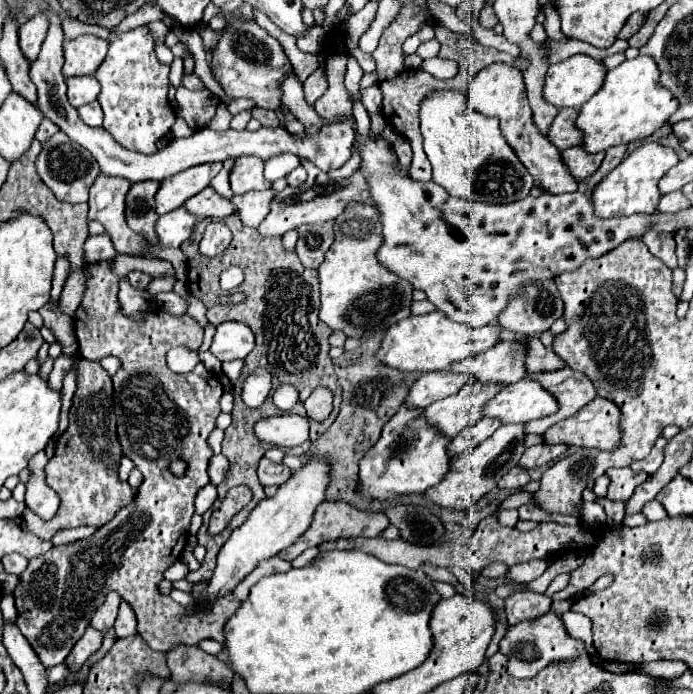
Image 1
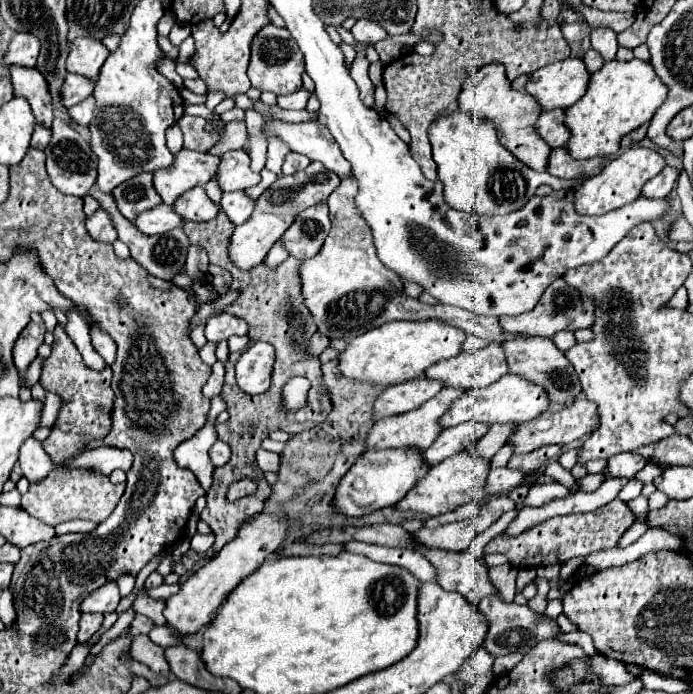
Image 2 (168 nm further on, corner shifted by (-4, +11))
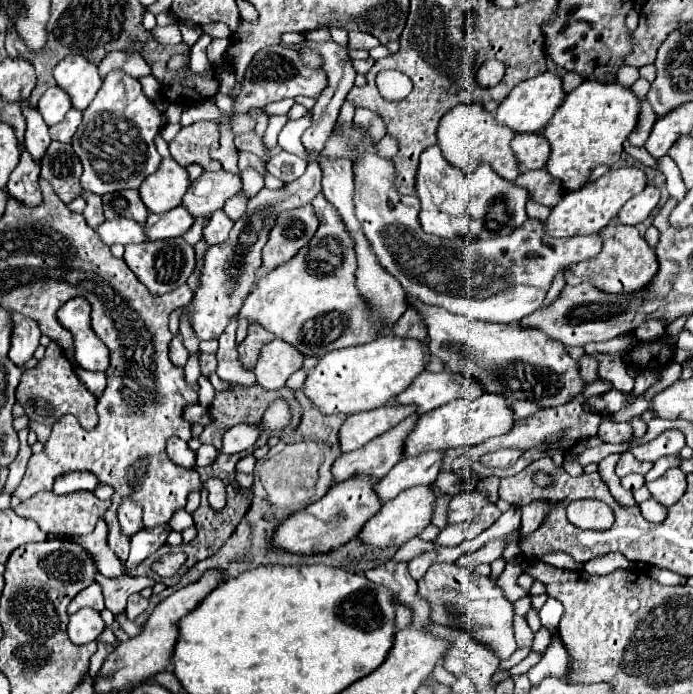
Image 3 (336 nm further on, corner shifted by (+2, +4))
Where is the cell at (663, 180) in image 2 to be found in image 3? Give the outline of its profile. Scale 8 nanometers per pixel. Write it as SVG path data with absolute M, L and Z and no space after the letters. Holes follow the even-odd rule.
M646 186L634 200L628 200L618 214L620 224L640 224L648 218L648 214L656 208L660 200L660 190L656 186Z

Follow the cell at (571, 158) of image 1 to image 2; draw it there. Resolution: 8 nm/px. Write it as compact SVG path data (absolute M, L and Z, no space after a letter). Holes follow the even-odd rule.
M560 147L552 149L546 171L558 179L576 179L580 175L596 175L606 163L608 159L600 157L594 157L592 161L572 161L572 157L568 157L568 151Z

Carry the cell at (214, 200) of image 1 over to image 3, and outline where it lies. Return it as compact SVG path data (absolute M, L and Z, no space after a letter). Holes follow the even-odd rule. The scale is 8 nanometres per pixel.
M182 204L166 214L150 214L144 228L148 234L148 240L164 240L164 238L176 238L184 236L194 224L194 216L182 208Z

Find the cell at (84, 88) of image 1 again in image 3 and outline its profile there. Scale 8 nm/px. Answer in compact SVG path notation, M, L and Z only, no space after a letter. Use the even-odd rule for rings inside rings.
M52 86L48 88L40 102L38 102L38 110L40 114L44 116L46 124L52 126L52 124L58 124L60 120L64 120L66 112L72 108L70 104L70 96L66 96L66 92L62 92L58 86Z

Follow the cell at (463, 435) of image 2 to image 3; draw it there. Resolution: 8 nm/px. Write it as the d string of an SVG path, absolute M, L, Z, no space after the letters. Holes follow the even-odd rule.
M422 452L422 456L402 458L378 484L376 492L382 502L396 498L414 484L432 484L444 464L444 452Z

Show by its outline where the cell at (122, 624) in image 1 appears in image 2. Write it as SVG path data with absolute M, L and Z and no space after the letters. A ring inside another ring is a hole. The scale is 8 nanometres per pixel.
M124 573L124 575L120 575L120 579L116 579L122 597L128 597L128 595L132 593L132 589L134 589L134 581L136 581L136 577L130 575L130 573Z

